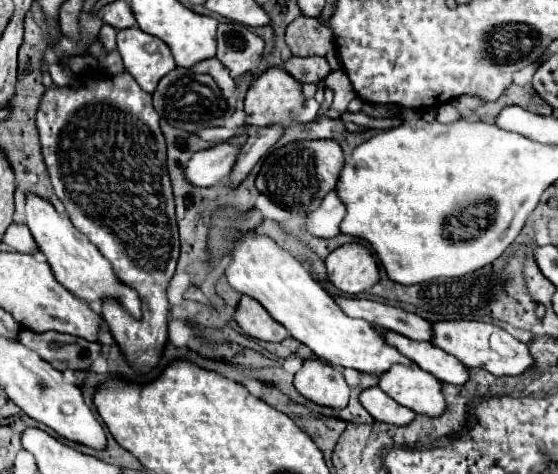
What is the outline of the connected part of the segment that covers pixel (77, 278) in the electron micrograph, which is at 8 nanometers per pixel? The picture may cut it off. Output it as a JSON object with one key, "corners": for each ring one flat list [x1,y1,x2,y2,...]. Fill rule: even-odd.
{"corners":[[30,194,26,198,26,222,28,222,28,228,34,236,34,240,40,246,42,254,46,256,48,264,52,266,56,280,64,288,68,288,68,292,72,292,76,298,86,300,90,304,102,302,104,298,114,298,132,316,136,316,136,318,142,316,142,304,140,304,140,296,136,294,136,290,132,290,130,286,126,286,118,280,116,272,112,270,112,264,100,254,100,250,82,232,78,232,72,226,72,222,64,214,60,214,50,202,46,202,40,196]]}

